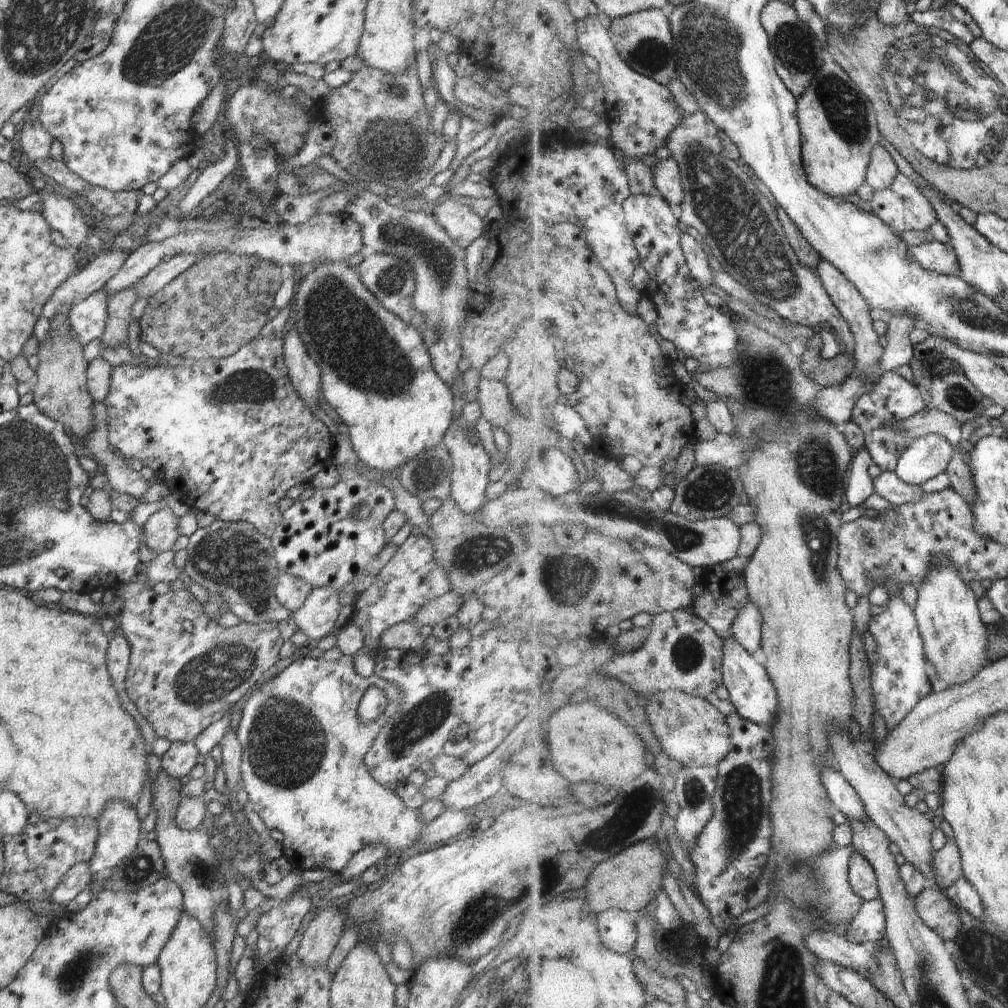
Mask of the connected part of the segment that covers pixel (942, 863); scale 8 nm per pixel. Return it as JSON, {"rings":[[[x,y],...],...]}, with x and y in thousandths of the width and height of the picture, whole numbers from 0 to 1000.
{"rings":[[[946,831],[940,833],[934,843],[928,845],[928,859],[932,865],[933,879],[938,883],[946,881],[955,872],[957,869],[955,847]]]}

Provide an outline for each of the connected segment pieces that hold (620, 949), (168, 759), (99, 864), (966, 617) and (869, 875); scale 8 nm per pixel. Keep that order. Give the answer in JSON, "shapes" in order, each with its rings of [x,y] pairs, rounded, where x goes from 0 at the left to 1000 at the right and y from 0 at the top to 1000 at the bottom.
{"shapes":[[[[612,900],[604,902],[595,908],[593,912],[594,928],[598,937],[610,944],[627,947],[634,936],[634,919],[629,915],[628,911],[629,907],[625,907],[621,903],[613,902]]],[[[173,736],[161,751],[161,762],[171,773],[179,774],[188,769],[199,752],[192,737]]],[[[110,795],[104,799],[101,809],[95,813],[98,819],[98,829],[95,842],[90,853],[87,855],[90,866],[90,875],[103,876],[107,874],[114,862],[136,841],[139,834],[140,815],[136,806],[131,800],[118,795]]],[[[938,555],[928,557],[922,573],[912,585],[908,609],[916,629],[923,669],[933,682],[956,679],[979,661],[983,625],[976,618],[970,591],[945,559]]],[[[849,845],[845,849],[843,870],[845,880],[854,893],[867,894],[874,889],[871,867],[854,846]]]]}

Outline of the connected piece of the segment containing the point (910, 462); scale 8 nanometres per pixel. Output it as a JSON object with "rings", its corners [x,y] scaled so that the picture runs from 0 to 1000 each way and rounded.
{"rings":[[[926,430],[911,435],[894,452],[889,468],[902,480],[919,480],[941,466],[947,448],[947,443],[936,432]]]}

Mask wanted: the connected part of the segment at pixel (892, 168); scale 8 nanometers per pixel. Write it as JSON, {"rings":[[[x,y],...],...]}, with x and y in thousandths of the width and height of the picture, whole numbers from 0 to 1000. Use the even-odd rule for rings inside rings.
{"rings":[[[875,143],[871,144],[866,153],[860,181],[868,189],[878,188],[889,182],[892,174],[891,163],[885,153]]]}

